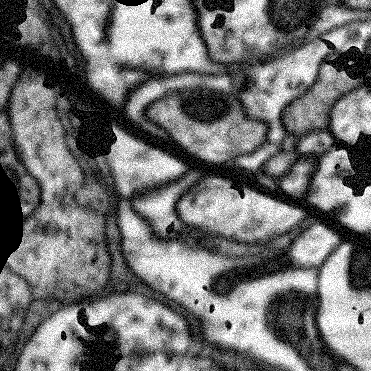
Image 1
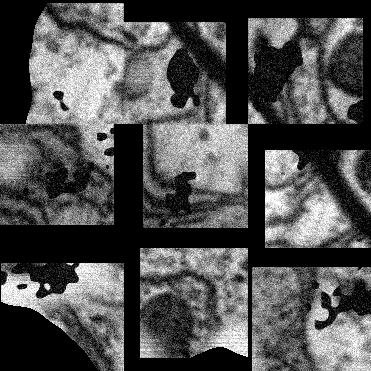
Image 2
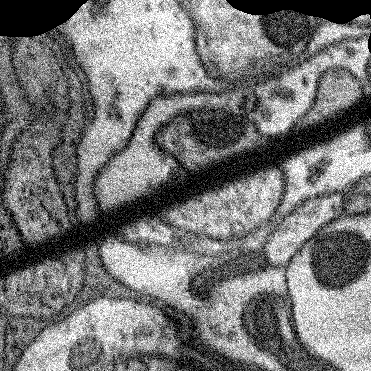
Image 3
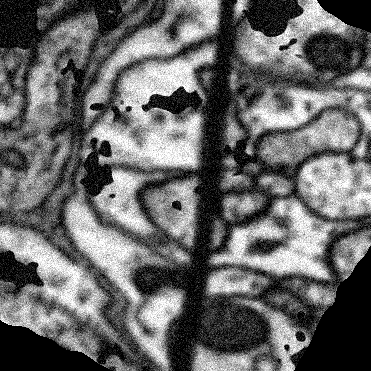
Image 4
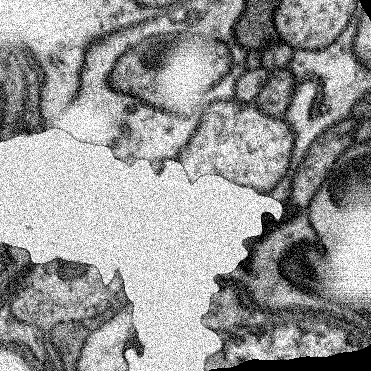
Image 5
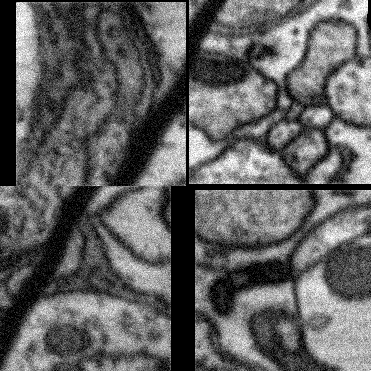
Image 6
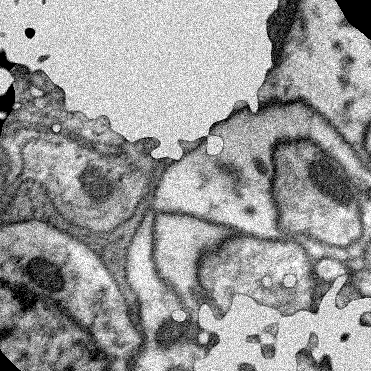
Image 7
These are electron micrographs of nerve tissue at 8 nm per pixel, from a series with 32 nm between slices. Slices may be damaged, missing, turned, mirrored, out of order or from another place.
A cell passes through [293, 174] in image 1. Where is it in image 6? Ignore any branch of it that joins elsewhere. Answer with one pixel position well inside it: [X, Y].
[310, 149]

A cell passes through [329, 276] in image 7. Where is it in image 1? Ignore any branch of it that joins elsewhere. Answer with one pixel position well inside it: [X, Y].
[277, 167]

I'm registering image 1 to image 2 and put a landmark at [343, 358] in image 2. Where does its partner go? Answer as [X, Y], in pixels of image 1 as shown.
[46, 360]

